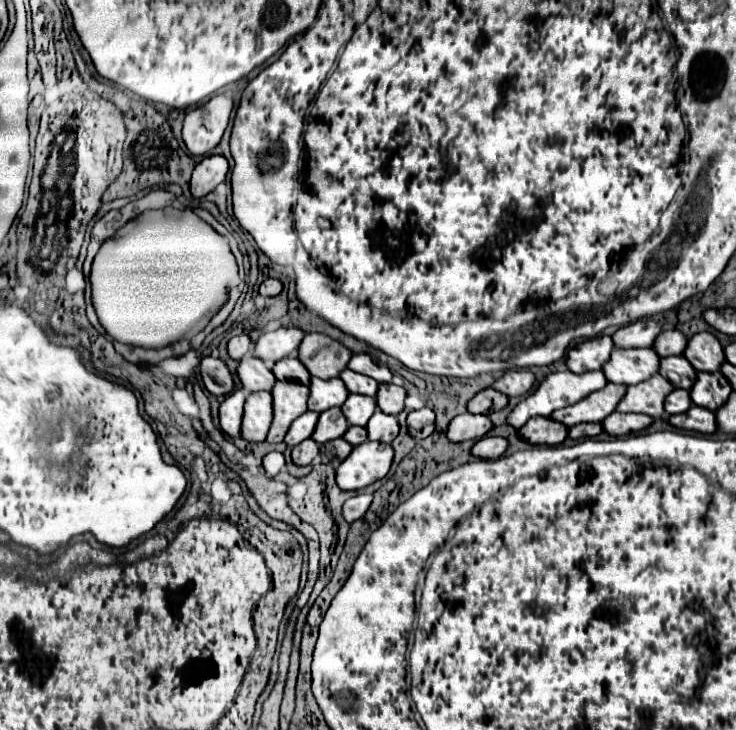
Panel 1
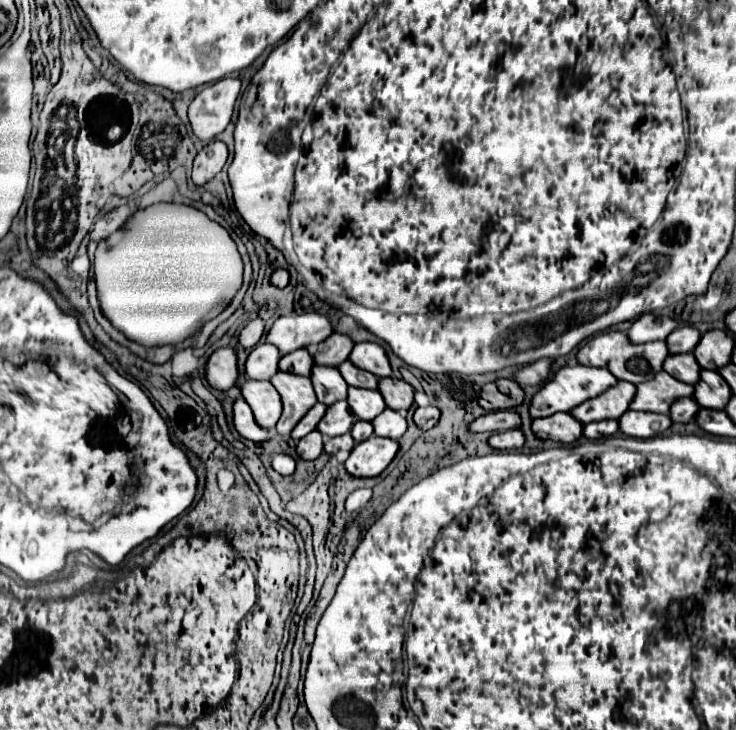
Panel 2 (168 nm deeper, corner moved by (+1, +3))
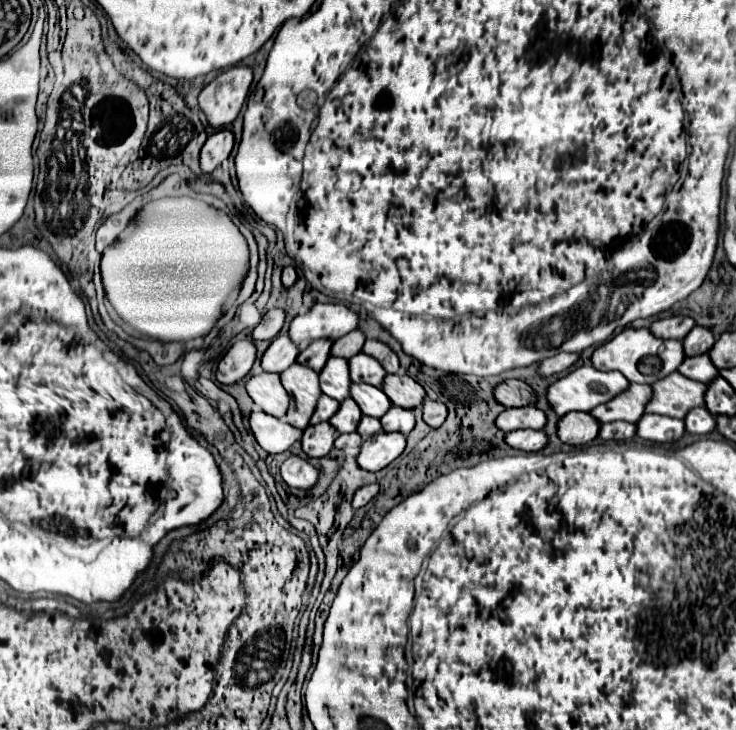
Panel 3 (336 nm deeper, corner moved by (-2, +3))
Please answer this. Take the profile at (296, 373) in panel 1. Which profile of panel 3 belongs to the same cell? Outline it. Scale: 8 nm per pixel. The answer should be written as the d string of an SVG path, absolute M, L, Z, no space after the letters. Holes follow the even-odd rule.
M318 339L314 343L310 343L300 355L298 355L298 363L304 363L308 367L312 367L314 371L322 371L328 357L330 357L330 347L332 347L332 339Z

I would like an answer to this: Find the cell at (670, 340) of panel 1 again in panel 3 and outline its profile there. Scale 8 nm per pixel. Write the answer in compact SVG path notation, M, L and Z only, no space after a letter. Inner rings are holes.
M696 325L684 339L684 351L686 351L688 357L704 355L704 353L708 353L712 349L714 343L716 343L716 339L714 339L712 331L706 329L706 327Z

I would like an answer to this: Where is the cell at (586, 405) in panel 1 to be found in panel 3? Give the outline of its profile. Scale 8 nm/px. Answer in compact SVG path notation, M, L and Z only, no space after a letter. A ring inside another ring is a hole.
M632 383L626 391L616 395L612 401L602 403L600 407L592 409L590 415L594 415L600 423L612 423L612 421L628 421L638 423L644 415L646 403L652 399L652 387L650 385L638 385Z

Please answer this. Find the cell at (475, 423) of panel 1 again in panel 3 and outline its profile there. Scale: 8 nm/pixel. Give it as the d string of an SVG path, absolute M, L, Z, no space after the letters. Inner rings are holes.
M528 405L528 407L522 407L522 409L506 409L498 415L496 419L496 425L510 433L510 431L516 431L516 429L544 429L546 425L546 413L540 411L538 407L534 405Z

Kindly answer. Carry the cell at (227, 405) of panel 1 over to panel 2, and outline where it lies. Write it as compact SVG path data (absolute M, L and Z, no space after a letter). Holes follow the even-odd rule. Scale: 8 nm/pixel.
M237 397L233 403L233 425L237 429L237 433L245 439L251 441L267 441L269 439L269 431L261 429L251 413L251 407L247 405L247 401L243 397Z

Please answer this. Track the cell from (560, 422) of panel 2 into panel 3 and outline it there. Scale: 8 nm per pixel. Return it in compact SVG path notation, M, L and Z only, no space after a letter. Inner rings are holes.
M568 413L558 421L558 435L568 445L584 445L598 437L600 423L590 413Z

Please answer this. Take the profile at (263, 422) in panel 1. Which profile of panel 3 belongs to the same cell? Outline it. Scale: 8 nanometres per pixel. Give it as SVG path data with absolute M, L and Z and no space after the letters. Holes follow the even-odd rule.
M260 373L248 379L246 383L248 395L254 399L254 403L268 415L284 417L288 411L290 397L286 395L286 389L282 387L278 373Z

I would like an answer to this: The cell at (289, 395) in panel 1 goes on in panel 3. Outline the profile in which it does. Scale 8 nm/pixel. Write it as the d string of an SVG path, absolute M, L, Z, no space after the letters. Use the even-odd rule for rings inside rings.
M294 363L286 371L282 371L280 377L284 389L290 395L290 409L286 413L286 421L292 427L306 429L316 409L318 397L322 395L318 385L318 373L302 363Z

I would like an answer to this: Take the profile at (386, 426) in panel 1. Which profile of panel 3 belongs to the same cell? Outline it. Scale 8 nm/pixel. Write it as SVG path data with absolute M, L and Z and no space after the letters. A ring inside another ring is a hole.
M392 405L380 421L382 421L382 431L388 431L388 433L398 431L408 435L414 429L414 411Z

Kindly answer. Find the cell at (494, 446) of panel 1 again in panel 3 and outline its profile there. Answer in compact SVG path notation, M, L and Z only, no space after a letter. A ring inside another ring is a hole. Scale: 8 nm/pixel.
M522 429L522 431L512 431L506 435L506 443L512 445L514 449L536 453L542 451L548 445L548 435L544 431L534 431L534 429Z

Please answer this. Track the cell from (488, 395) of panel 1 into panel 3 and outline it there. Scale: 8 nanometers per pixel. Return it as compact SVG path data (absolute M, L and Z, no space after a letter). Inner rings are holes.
M508 379L500 383L494 389L494 395L504 407L526 407L536 403L536 391L520 379Z

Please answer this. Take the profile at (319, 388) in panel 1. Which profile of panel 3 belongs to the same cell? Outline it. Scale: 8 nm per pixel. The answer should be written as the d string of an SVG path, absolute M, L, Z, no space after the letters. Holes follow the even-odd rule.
M330 357L326 367L320 371L320 389L336 401L344 401L350 395L350 371L348 361L342 357Z

